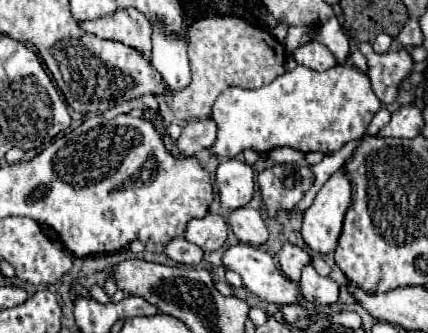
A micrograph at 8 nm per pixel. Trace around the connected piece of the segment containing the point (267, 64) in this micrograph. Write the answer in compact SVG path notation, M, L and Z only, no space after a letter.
M231 16L203 18L189 27L187 41L191 82L187 88L179 92L169 88L169 108L181 120L209 118L211 106L217 94L225 90L225 86L237 84L245 88L261 88L285 72L283 46L268 30L251 26L241 18Z

